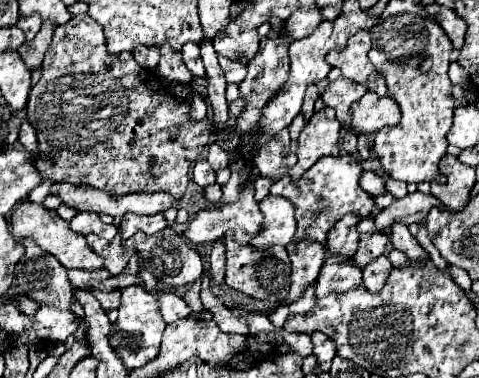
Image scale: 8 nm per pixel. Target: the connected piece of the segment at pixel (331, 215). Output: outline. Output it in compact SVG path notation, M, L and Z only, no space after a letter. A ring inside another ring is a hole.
M345 154L345 156L325 156L321 158L317 164L313 164L301 178L299 182L289 180L287 176L281 178L273 188L271 194L273 196L285 196L289 202L293 202L297 206L297 232L293 240L315 240L325 244L327 232L335 226L337 220L341 220L345 214L357 214L361 220L371 216L371 212L375 210L375 202L373 196L367 194L361 184L359 178L363 174L363 166L359 156L355 154Z

